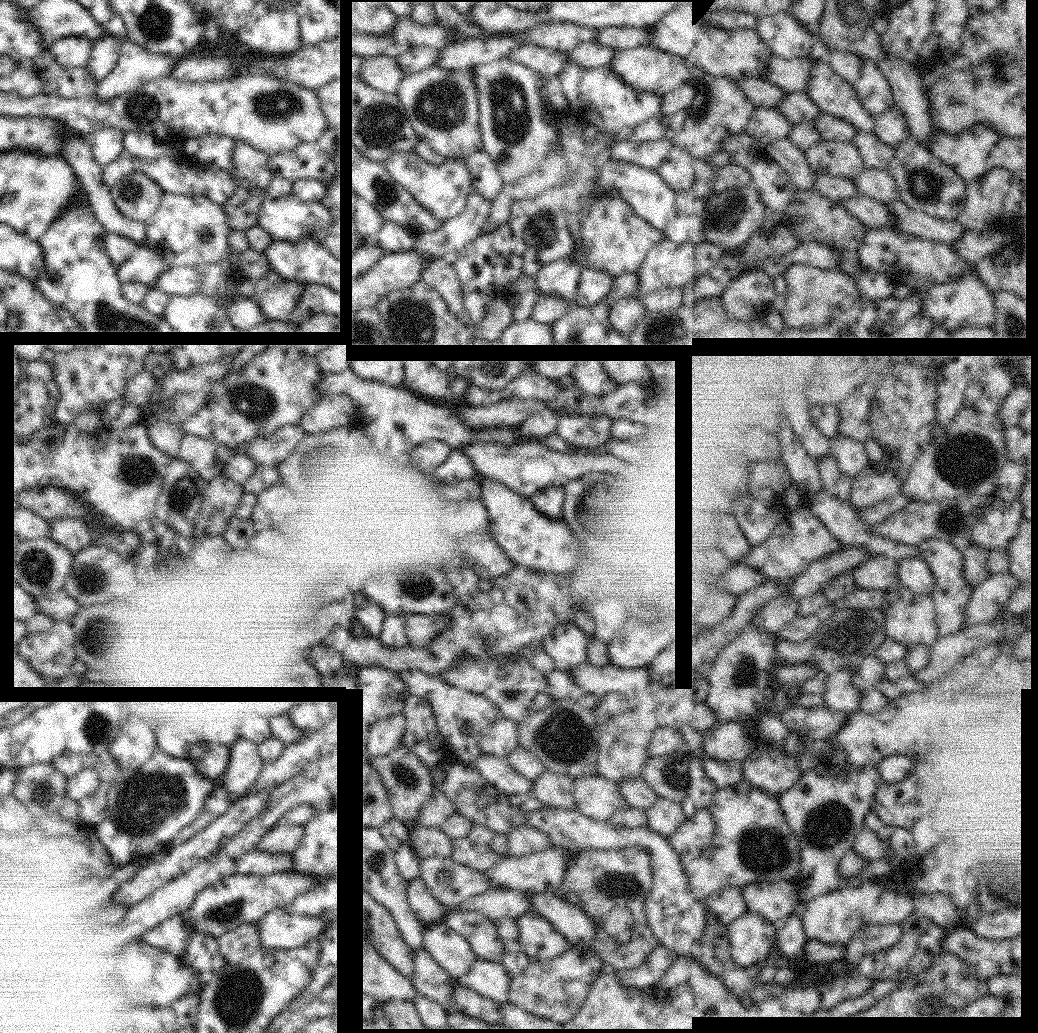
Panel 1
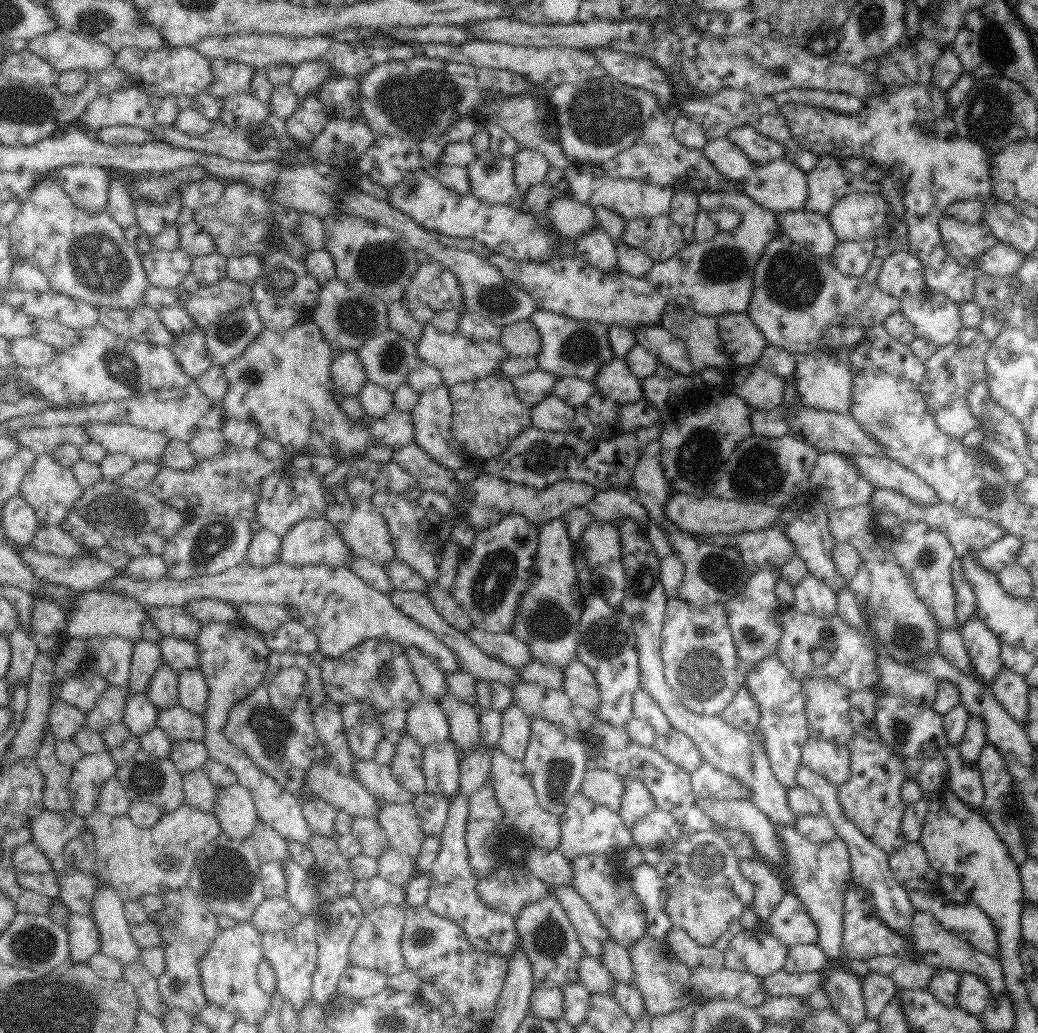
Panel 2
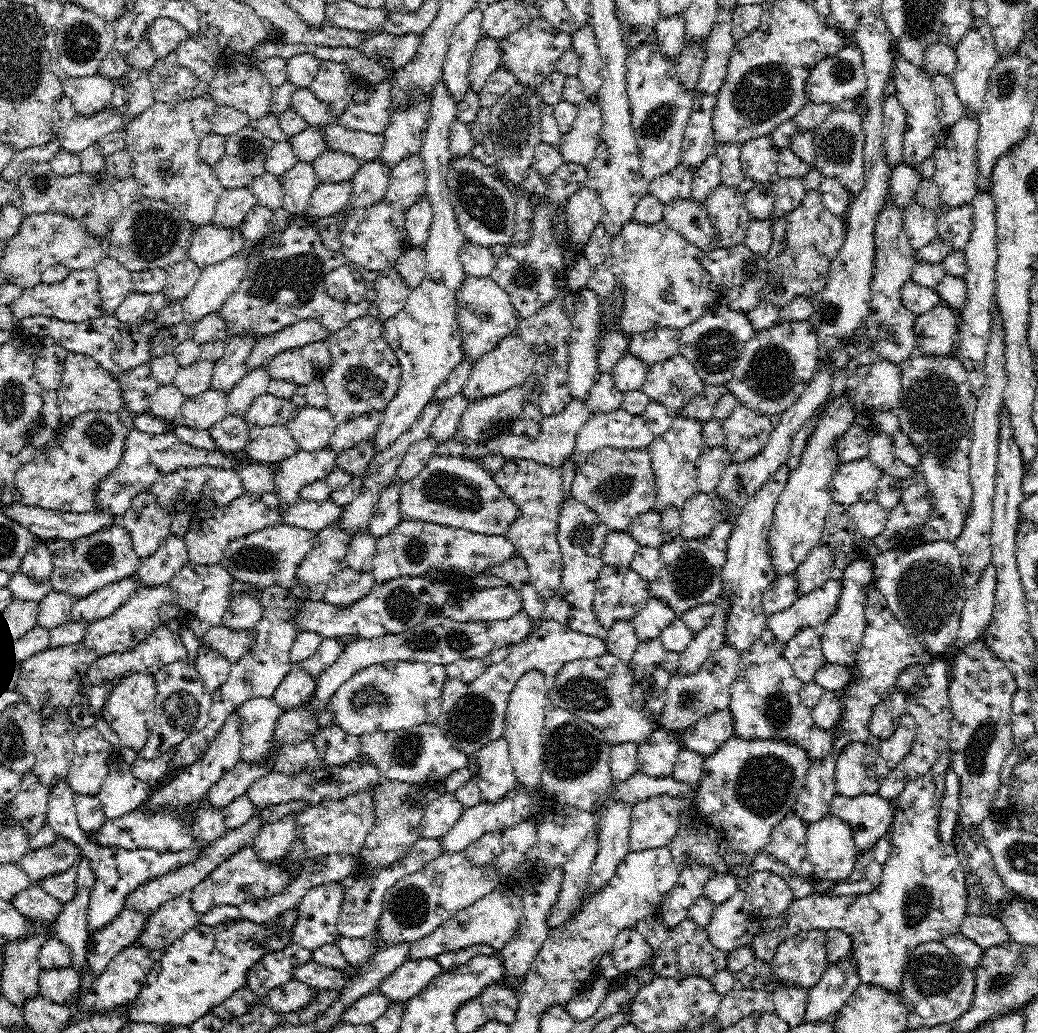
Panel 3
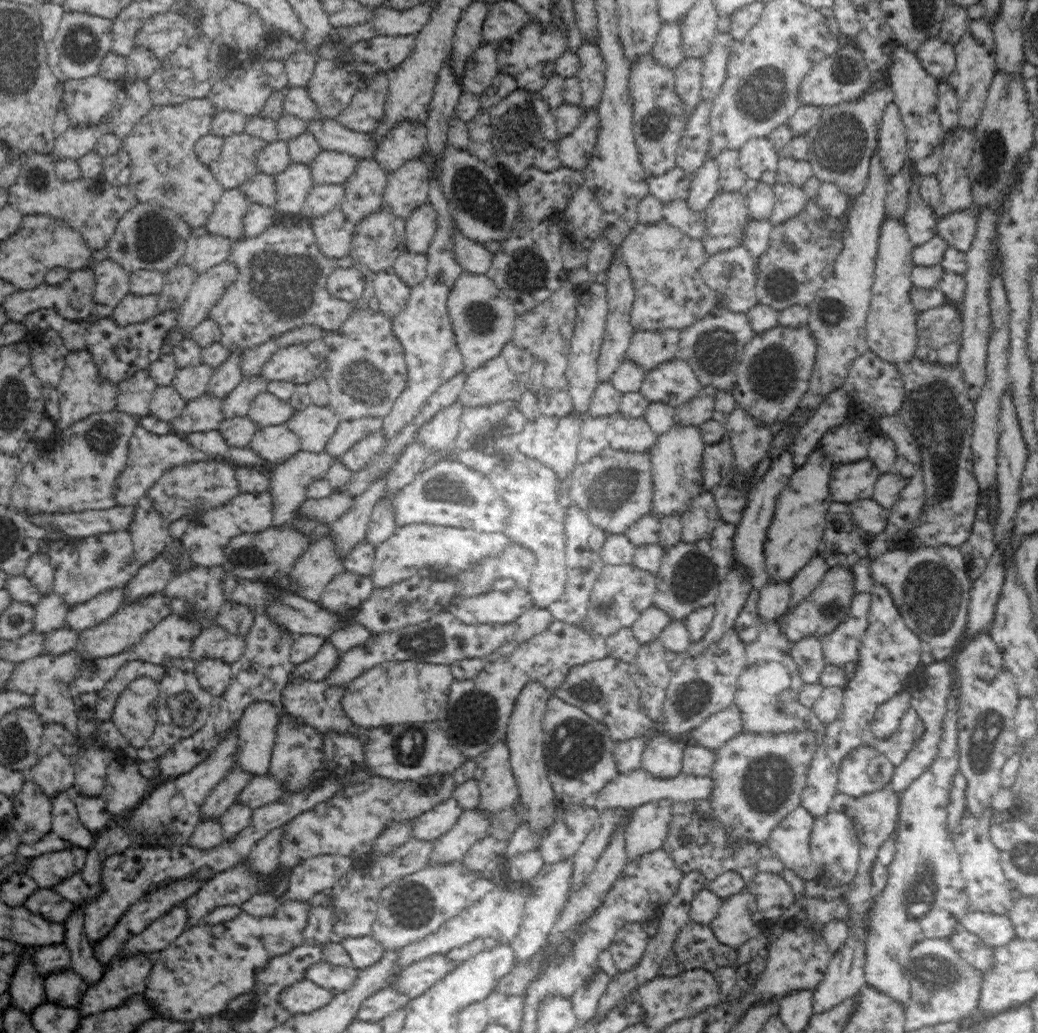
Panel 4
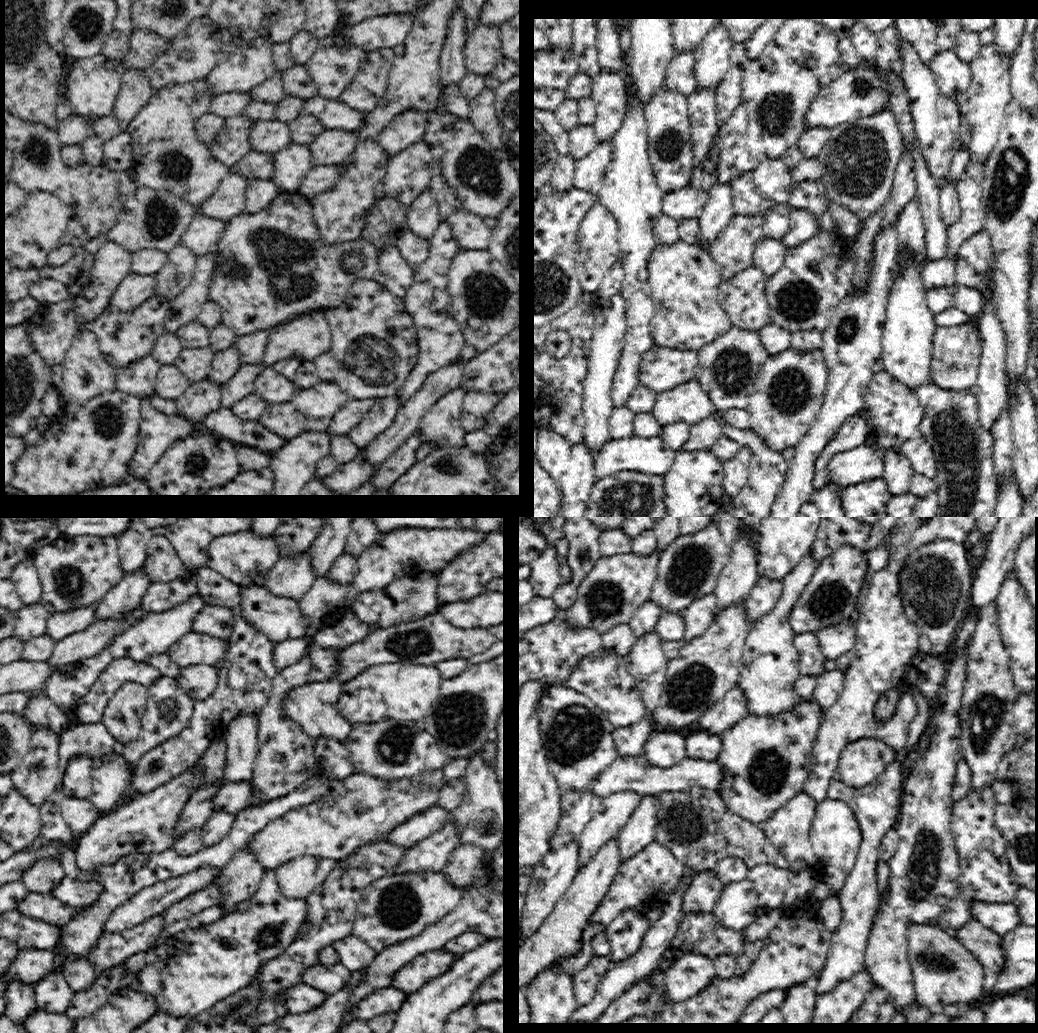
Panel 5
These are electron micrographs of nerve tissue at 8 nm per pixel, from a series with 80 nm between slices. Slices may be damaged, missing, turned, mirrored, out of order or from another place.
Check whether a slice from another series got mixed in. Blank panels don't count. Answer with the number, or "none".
none

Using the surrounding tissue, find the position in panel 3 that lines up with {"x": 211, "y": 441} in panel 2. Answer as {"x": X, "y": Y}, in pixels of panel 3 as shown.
{"x": 588, "y": 207}

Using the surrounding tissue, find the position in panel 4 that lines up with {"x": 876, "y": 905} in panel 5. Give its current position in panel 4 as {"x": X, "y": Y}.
{"x": 879, "y": 916}

